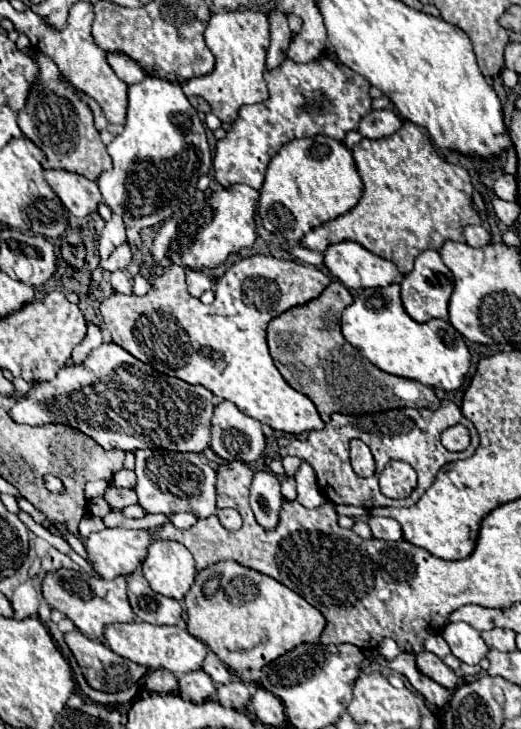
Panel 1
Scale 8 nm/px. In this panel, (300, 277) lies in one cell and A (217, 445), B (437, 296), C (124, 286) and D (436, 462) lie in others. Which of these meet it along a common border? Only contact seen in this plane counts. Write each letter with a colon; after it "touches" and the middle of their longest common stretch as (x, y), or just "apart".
A: touches (241, 411)
B: apart
C: touches (123, 293)
D: touches (291, 433)

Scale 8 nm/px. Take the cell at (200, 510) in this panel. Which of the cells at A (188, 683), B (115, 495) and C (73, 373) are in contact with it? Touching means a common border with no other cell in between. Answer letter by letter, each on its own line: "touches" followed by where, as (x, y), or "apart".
A: apart
B: touches (136, 495)
C: touches (168, 449)

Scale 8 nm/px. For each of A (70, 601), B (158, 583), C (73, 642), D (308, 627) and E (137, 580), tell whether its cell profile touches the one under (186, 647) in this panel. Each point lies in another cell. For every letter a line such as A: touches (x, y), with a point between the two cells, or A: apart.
A: touches (115, 623)
B: apart
C: touches (133, 661)
D: touches (199, 639)
E: touches (154, 624)

